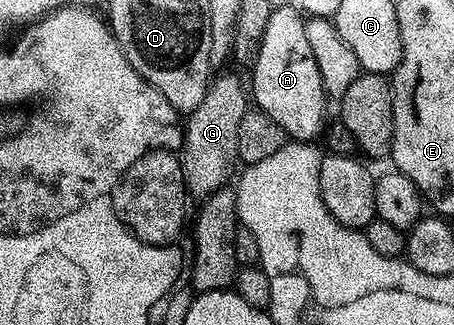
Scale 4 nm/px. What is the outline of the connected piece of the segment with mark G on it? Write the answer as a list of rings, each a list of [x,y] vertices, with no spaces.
[[[225,75],[221,78],[218,76],[208,86],[197,109],[188,114],[183,149],[179,151],[180,167],[183,170],[184,185],[194,198],[196,195],[197,200],[207,199],[232,182],[239,163],[237,128],[248,109],[249,101],[244,86],[242,89],[237,78]]]

